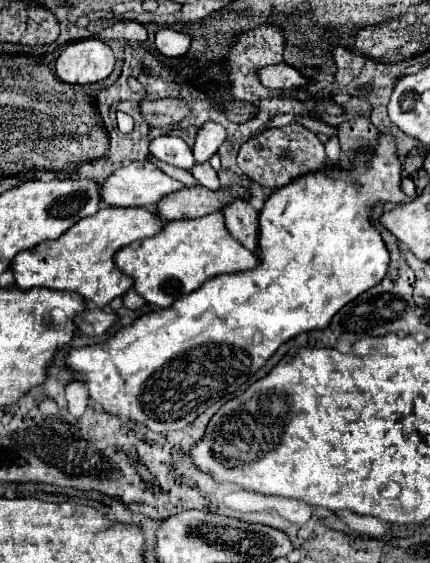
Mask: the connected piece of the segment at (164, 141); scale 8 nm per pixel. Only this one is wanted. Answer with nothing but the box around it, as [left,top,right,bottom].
[149,135,195,171]

